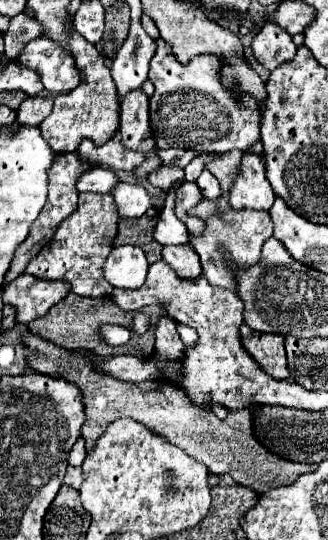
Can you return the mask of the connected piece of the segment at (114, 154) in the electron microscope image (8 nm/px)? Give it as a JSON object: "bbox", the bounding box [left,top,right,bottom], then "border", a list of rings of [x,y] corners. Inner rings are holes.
{"bbox":[77,137,145,171],"border":[[[117,137],[111,139],[111,141],[107,141],[101,147],[93,145],[93,141],[89,141],[89,139],[83,139],[83,143],[79,145],[77,153],[81,155],[81,159],[91,161],[91,163],[97,163],[97,165],[107,167],[107,169],[133,171],[133,169],[137,169],[145,161],[145,155],[143,153],[125,149],[123,143]]]}

